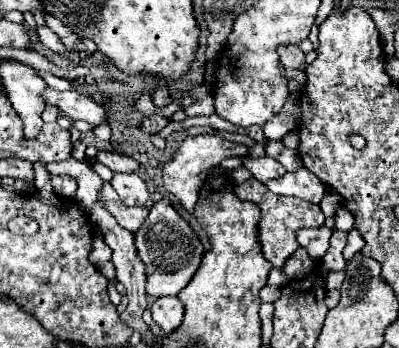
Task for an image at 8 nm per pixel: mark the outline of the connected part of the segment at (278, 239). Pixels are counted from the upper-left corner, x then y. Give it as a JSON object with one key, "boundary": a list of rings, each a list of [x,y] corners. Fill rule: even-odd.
{"boundary":[[[250,177],[248,181],[244,181],[242,185],[234,187],[234,193],[242,199],[242,201],[252,201],[262,209],[262,219],[260,219],[260,243],[262,243],[262,251],[264,257],[276,267],[280,269],[284,265],[284,261],[300,247],[296,243],[296,231],[302,227],[322,227],[324,225],[324,213],[318,205],[304,201],[300,197],[286,197],[286,195],[278,195],[272,193],[264,183],[256,181],[254,177]]]}

